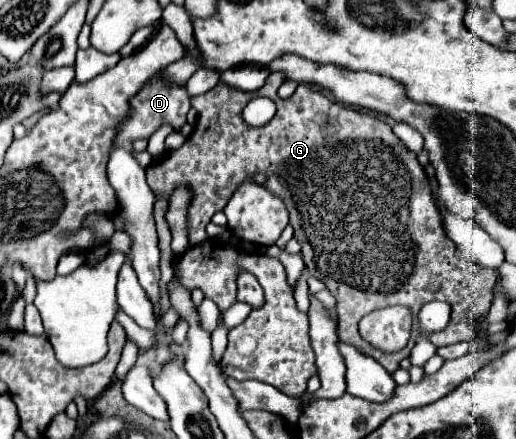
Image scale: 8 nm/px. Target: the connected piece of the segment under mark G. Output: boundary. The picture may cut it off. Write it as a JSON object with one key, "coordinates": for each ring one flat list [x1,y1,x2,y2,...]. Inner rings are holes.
{"coordinates":[[271,72,265,86,255,92,241,92,229,88,227,84,217,84,213,90,193,96,191,106,199,112,193,136,179,150,165,152,155,164,149,164,147,184,155,196,169,200,175,188,187,186,191,190,191,204,187,208,187,230,192,246,205,242,208,238,206,226,217,210,223,210,231,194,241,182,259,182,273,190,289,210,291,226,295,228,295,240,301,244,301,254,305,268,311,276,325,282,327,290,337,298,337,322,339,322,339,340,351,344,359,352,375,358,389,374,393,374,401,360,409,356,417,338,421,336,419,310,423,304,441,300,451,306,451,320,445,330,429,334,429,340,435,346,449,346,463,340,473,340,481,334,489,306,493,300,493,286,499,280,499,272,493,268,481,268,477,262,467,262,465,258,455,256,457,246,449,240,443,228,443,216,431,200,431,184,425,176,423,166,417,162,417,156,403,146,403,142,393,134,391,126,379,118,345,108,341,102,329,100,319,90,311,90,305,84,299,84,295,94,287,100,277,96,277,72],[257,96,265,96,275,102,277,112,271,122,261,128,247,128,241,122,243,106],[405,304,413,312,413,330,409,344,395,352,385,354,367,346,357,332,357,322,375,308]]}

